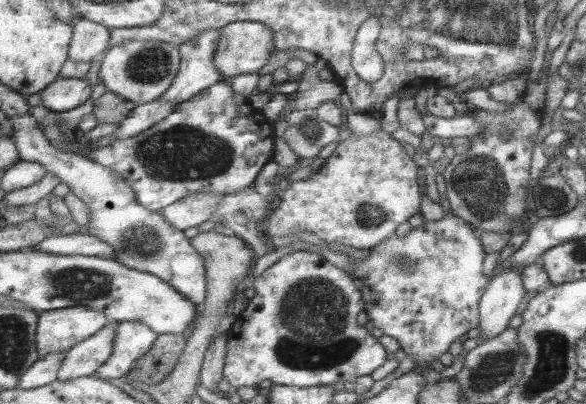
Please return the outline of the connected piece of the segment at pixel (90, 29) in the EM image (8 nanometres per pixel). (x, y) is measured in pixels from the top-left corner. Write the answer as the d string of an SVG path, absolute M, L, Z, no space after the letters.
M84 17L74 23L76 33L72 40L70 59L96 61L102 59L112 45L112 28Z

